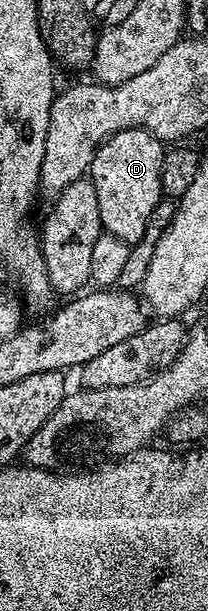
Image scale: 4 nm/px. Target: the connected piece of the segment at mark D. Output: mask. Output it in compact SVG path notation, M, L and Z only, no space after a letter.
M130 128L121 130L110 136L107 141L95 151L95 157L89 169L89 178L97 190L97 210L101 210L103 232L121 238L126 244L136 244L145 234L149 226L149 218L160 200L164 199L161 186L161 166L165 151L164 141L158 140L151 132L143 128Z

